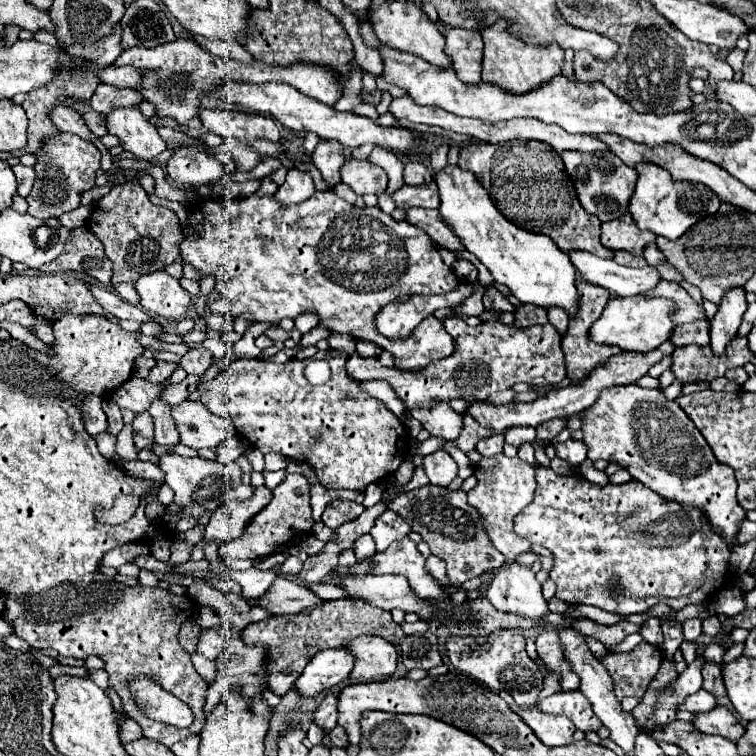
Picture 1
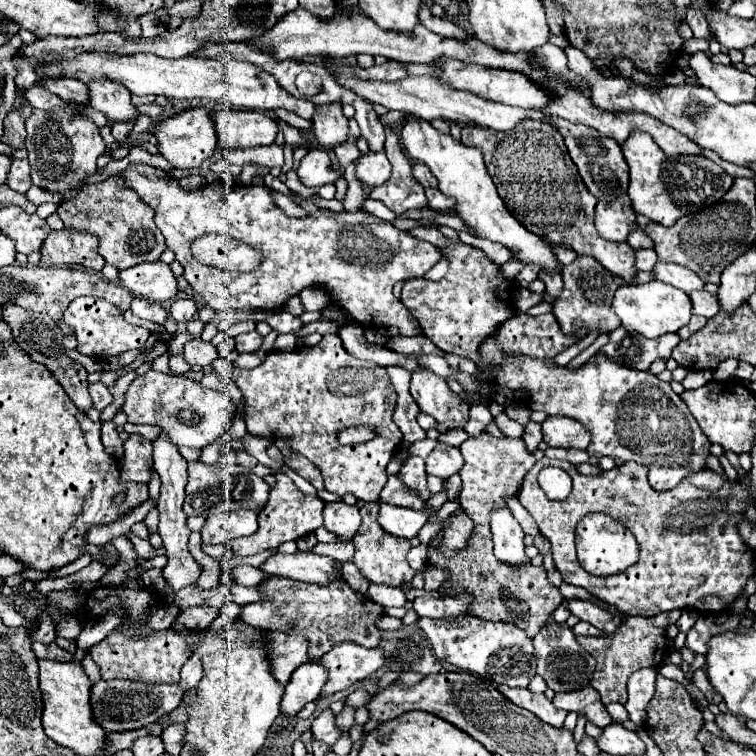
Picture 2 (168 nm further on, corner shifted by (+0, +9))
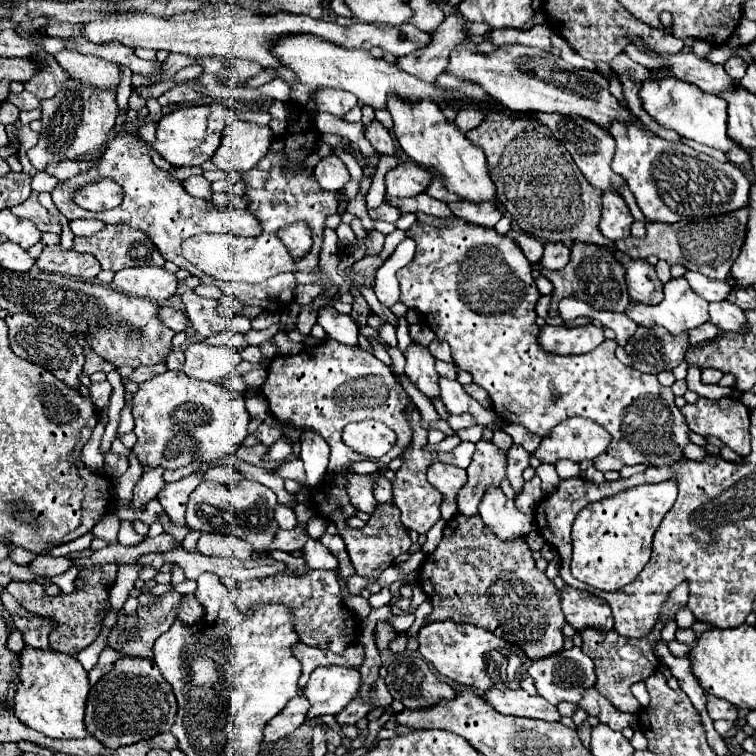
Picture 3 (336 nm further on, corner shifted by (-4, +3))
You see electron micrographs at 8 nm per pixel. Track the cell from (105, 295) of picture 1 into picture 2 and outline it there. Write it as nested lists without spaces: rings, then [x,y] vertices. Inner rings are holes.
[[[134,296],[134,300],[132,300],[132,304],[130,304],[130,310],[132,310],[134,316],[144,318],[144,320],[148,320],[148,322],[164,324],[164,322],[168,320],[168,312],[166,312],[160,304],[154,304],[154,302],[136,298],[136,296]]]

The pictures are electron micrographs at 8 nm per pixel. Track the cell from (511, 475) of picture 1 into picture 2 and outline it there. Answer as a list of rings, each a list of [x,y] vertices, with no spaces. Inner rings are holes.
[[[482,434],[478,438],[468,438],[460,452],[464,456],[464,466],[460,470],[462,476],[462,494],[460,504],[474,520],[474,524],[488,524],[488,518],[496,506],[508,506],[506,498],[516,496],[524,482],[526,472],[534,466],[536,458],[526,450],[522,438],[494,438],[490,434]]]

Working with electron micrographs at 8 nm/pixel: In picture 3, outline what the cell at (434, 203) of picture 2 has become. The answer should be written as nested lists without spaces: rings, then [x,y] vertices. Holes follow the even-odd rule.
[[[452,202],[448,204],[452,214],[458,218],[464,218],[472,224],[480,224],[480,226],[496,226],[496,222],[502,218],[500,208],[496,208],[496,204],[468,204],[468,202]]]

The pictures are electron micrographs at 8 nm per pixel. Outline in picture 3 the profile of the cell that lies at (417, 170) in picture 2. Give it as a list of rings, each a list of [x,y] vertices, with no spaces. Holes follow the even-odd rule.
[[[436,176],[434,180],[432,180],[432,184],[428,186],[428,190],[426,190],[426,194],[428,196],[432,196],[432,198],[436,198],[436,200],[442,200],[442,202],[452,202],[452,200],[460,200],[458,196],[452,196],[452,192],[448,192],[446,188],[444,188],[444,182]]]

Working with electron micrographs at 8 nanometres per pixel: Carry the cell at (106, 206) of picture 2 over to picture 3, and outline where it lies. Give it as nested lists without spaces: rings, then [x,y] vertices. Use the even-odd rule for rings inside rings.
[[[106,226],[102,232],[88,236],[88,238],[74,238],[74,250],[92,254],[102,270],[122,270],[130,266],[164,266],[164,258],[160,256],[158,248],[150,242],[150,238],[130,226]]]

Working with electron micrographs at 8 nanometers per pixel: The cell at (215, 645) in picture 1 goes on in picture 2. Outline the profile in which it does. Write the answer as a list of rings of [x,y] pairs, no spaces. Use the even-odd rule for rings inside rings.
[[[194,606],[194,608],[188,608],[188,610],[182,610],[178,614],[176,620],[180,620],[188,630],[196,630],[196,632],[202,632],[202,630],[208,630],[212,626],[212,622],[218,618],[218,610],[214,608],[206,608],[206,606]]]

